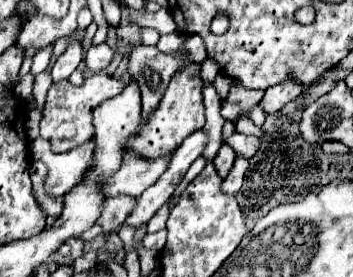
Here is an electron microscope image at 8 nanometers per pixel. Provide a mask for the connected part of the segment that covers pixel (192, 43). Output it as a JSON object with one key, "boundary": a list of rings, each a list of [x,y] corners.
{"boundary":[[[186,35],[184,53],[186,53],[186,55],[188,55],[188,59],[192,59],[194,63],[202,63],[202,61],[206,59],[204,41],[200,39],[200,35]]]}

